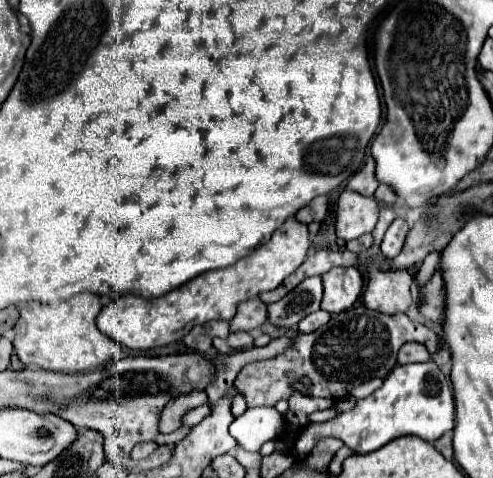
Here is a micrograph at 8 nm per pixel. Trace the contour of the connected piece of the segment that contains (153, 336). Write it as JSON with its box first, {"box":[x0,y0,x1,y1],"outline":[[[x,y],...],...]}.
{"box":[97,218,311,350],"outline":[[[289,218],[289,222],[273,232],[267,244],[257,246],[251,254],[243,256],[227,268],[203,272],[201,276],[195,276],[179,288],[153,300],[125,294],[109,302],[97,316],[97,328],[119,346],[131,350],[151,350],[157,346],[167,346],[189,334],[193,326],[203,326],[211,320],[231,320],[237,312],[239,302],[257,298],[261,292],[277,288],[289,274],[297,270],[297,266],[301,266],[309,246],[311,240],[307,226],[297,222],[295,218]]]}

